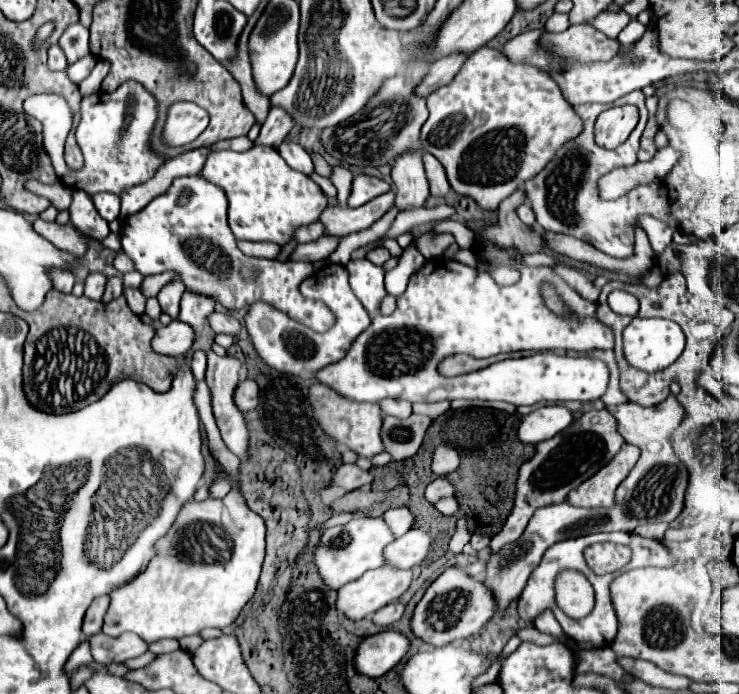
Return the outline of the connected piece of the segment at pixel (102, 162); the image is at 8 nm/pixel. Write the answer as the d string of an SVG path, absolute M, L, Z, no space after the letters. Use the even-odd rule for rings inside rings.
M124 81L114 93L94 93L84 97L82 101L82 121L76 129L76 141L84 153L84 167L82 169L70 169L64 159L64 144L46 145L46 151L52 159L54 171L72 189L82 189L88 195L96 195L100 191L118 193L122 187L132 187L138 183L144 183L156 175L156 171L162 167L164 157L156 155L150 149L150 133L158 119L158 103L138 81ZM126 97L136 97L134 107L134 119L128 127L128 133L122 133L122 121L124 121L124 103Z

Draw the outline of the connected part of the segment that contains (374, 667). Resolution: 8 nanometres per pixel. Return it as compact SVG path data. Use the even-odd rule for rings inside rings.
M386 629L376 635L370 635L358 647L354 659L356 671L368 677L382 677L402 661L408 649L408 637L396 629Z

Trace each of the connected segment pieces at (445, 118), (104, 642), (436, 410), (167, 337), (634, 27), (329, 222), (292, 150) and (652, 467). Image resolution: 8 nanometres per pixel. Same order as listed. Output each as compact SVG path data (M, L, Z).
M480 47L468 55L452 83L428 95L430 117L422 127L420 145L444 165L448 183L456 193L472 197L484 209L496 209L500 201L520 189L524 181L536 177L562 143L582 131L582 119L552 81L554 79L548 79L548 75L536 67L514 65L500 51Z
M100 633L100 635L92 635L88 639L90 639L90 647L92 647L92 657L104 665L124 663L124 661L140 657L142 653L148 651L148 643L144 643L144 639L140 639L138 635L132 635L132 633L124 633L118 639Z
M440 401L440 403L418 403L414 405L414 413L420 413L420 415L428 415L432 419L436 419L438 415L446 413L450 409L450 401Z
M172 321L170 325L156 329L156 335L152 339L152 349L158 355L172 355L172 357L184 355L192 347L192 341L194 341L192 333L194 331L190 325Z
M632 19L622 31L620 31L620 35L618 35L618 41L622 43L622 47L628 47L628 45L632 45L632 43L636 43L640 37L642 37L642 33L644 33L644 25L638 21L638 19Z
M394 187L364 203L362 207L358 209L352 209L352 207L328 207L322 215L320 215L320 221L324 223L326 227L326 233L328 235L336 235L336 237L346 237L350 233L356 233L360 229L368 229L372 223L376 223L386 211L390 211L392 203L394 203Z
M284 141L284 143L280 145L280 155L286 159L286 163L288 163L292 169L296 169L296 171L300 171L300 173L306 173L306 175L312 175L312 173L314 173L314 163L312 163L312 159L306 159L302 147L296 145L294 141L292 141L292 143L286 143L286 141Z
M668 397L666 401L654 405L654 407L642 407L638 403L624 403L616 405L612 413L618 419L618 431L620 435L636 445L640 449L640 459L636 467L630 471L630 475L618 485L614 495L614 505L610 509L582 509L572 507L570 503L554 503L548 507L542 507L534 513L530 519L524 535L500 549L490 557L486 563L486 585L494 591L494 597L498 601L498 607L508 607L512 599L520 595L520 589L524 589L526 579L532 575L532 571L540 565L540 559L544 557L544 551L552 547L554 543L588 535L588 533L602 533L602 531L634 531L638 525L644 523L658 523L666 521L670 523L676 519L684 507L684 491L688 487L688 469L678 459L674 447L672 447L672 433L674 429L684 421L684 407L676 401L676 397Z

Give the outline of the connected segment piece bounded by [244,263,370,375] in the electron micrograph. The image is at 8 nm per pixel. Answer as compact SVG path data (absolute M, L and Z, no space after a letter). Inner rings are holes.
M326 263L322 269L318 269L314 275L310 275L308 279L302 281L300 293L308 299L318 299L318 301L326 303L326 307L336 317L336 323L332 325L332 329L328 329L324 333L316 333L296 321L292 321L282 311L270 307L268 303L260 303L260 301L248 307L244 323L246 323L246 329L254 343L254 349L272 369L284 371L290 375L312 375L312 373L324 369L326 365L332 365L332 363L344 359L352 341L370 325L370 315L362 307L362 303L356 299L356 295L352 293L352 289L348 285L348 269L344 265Z

